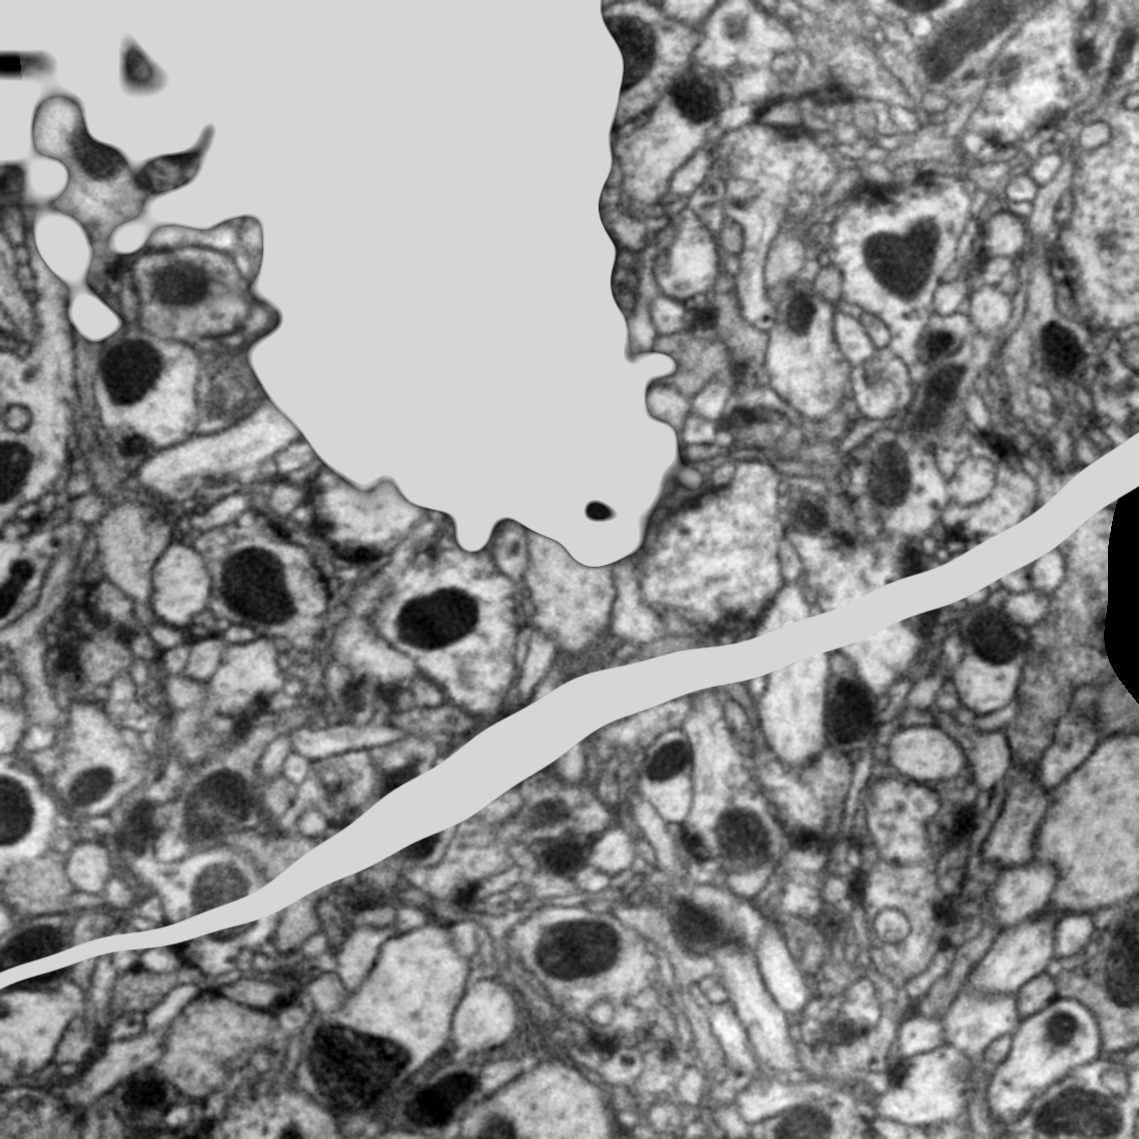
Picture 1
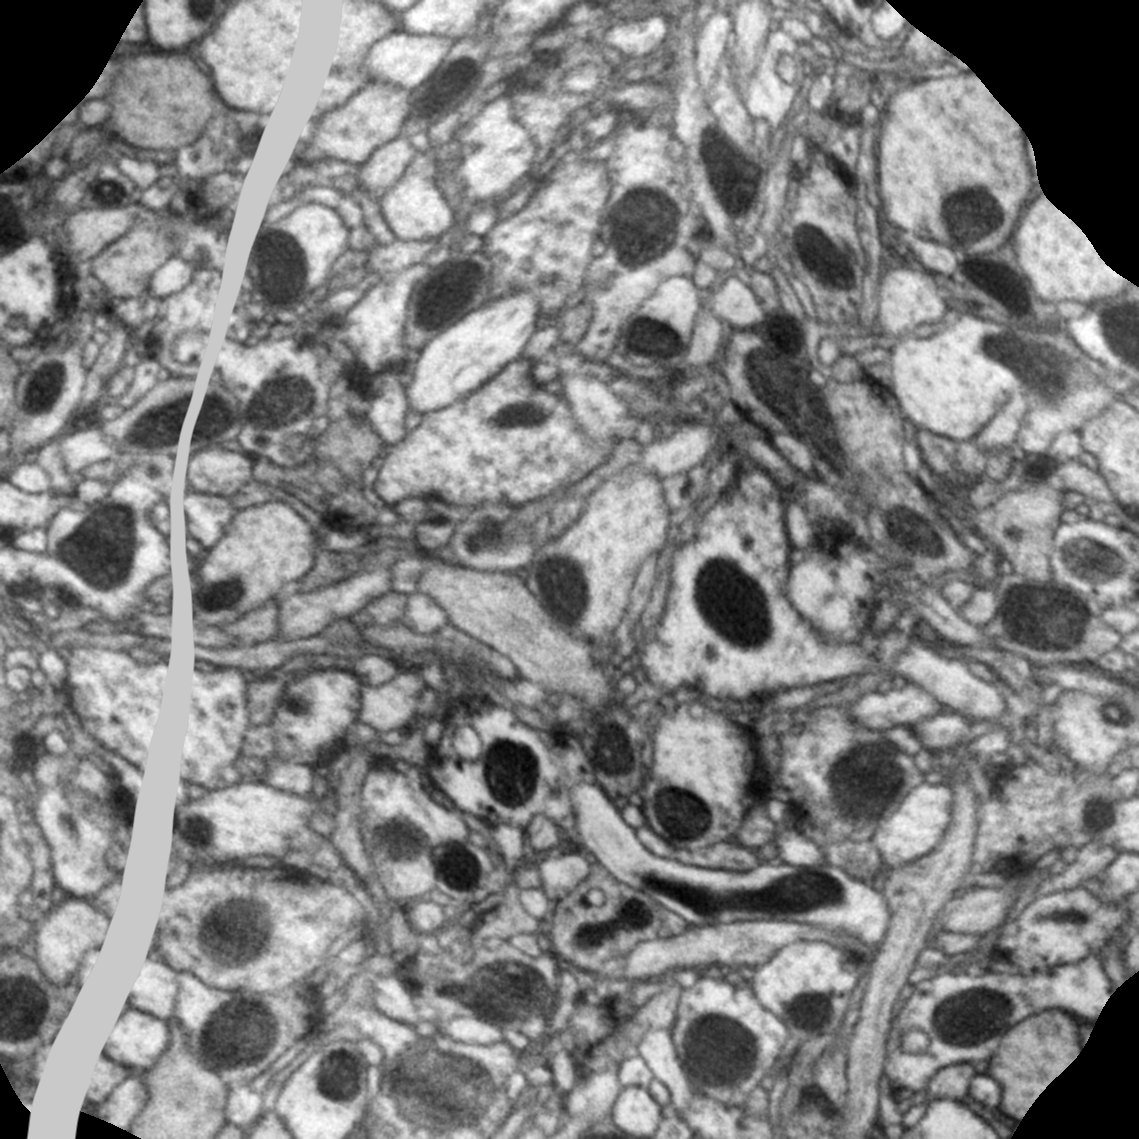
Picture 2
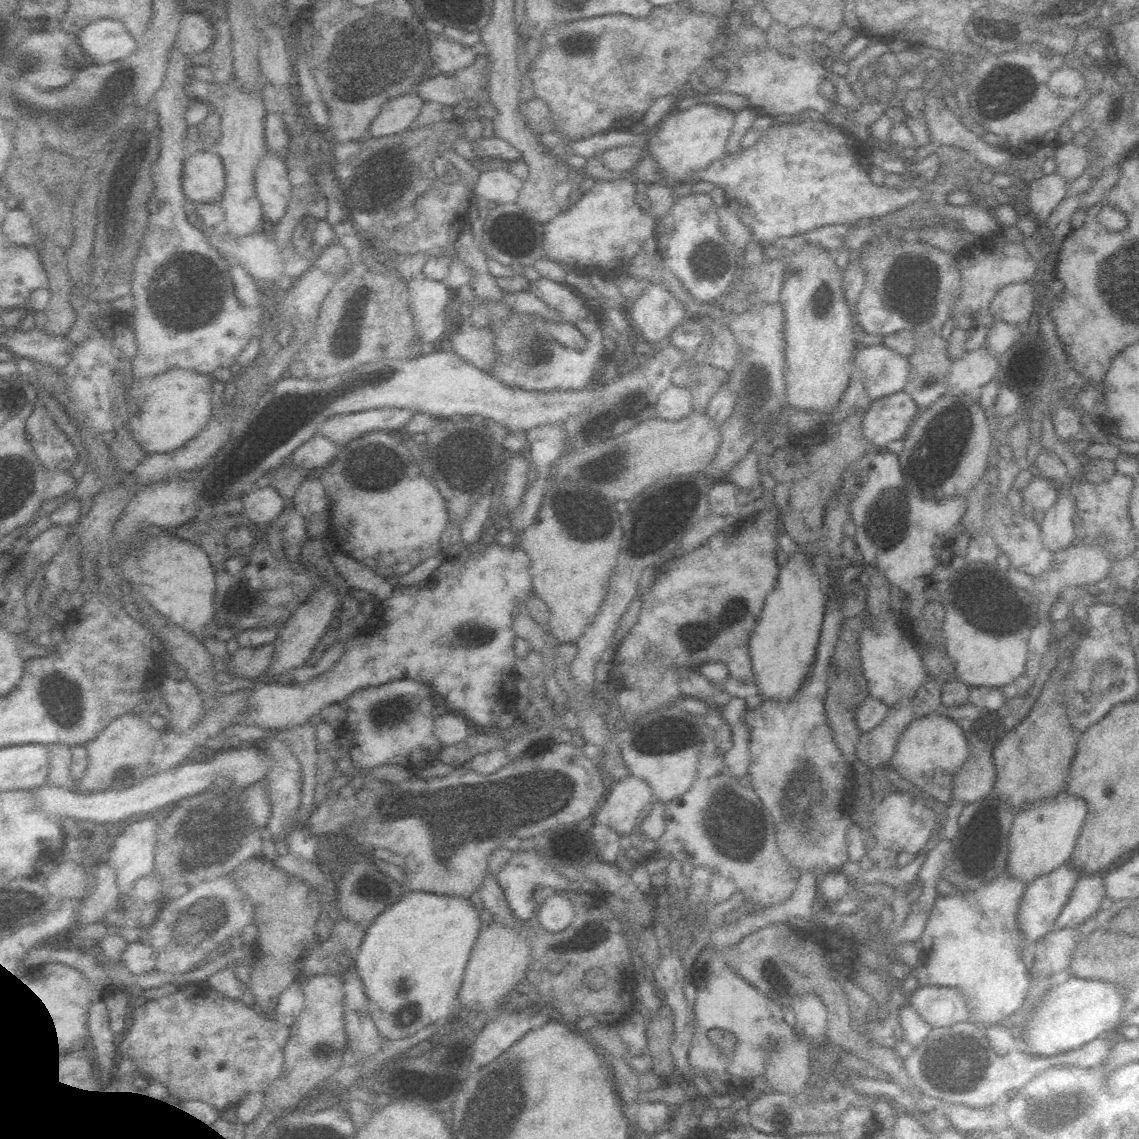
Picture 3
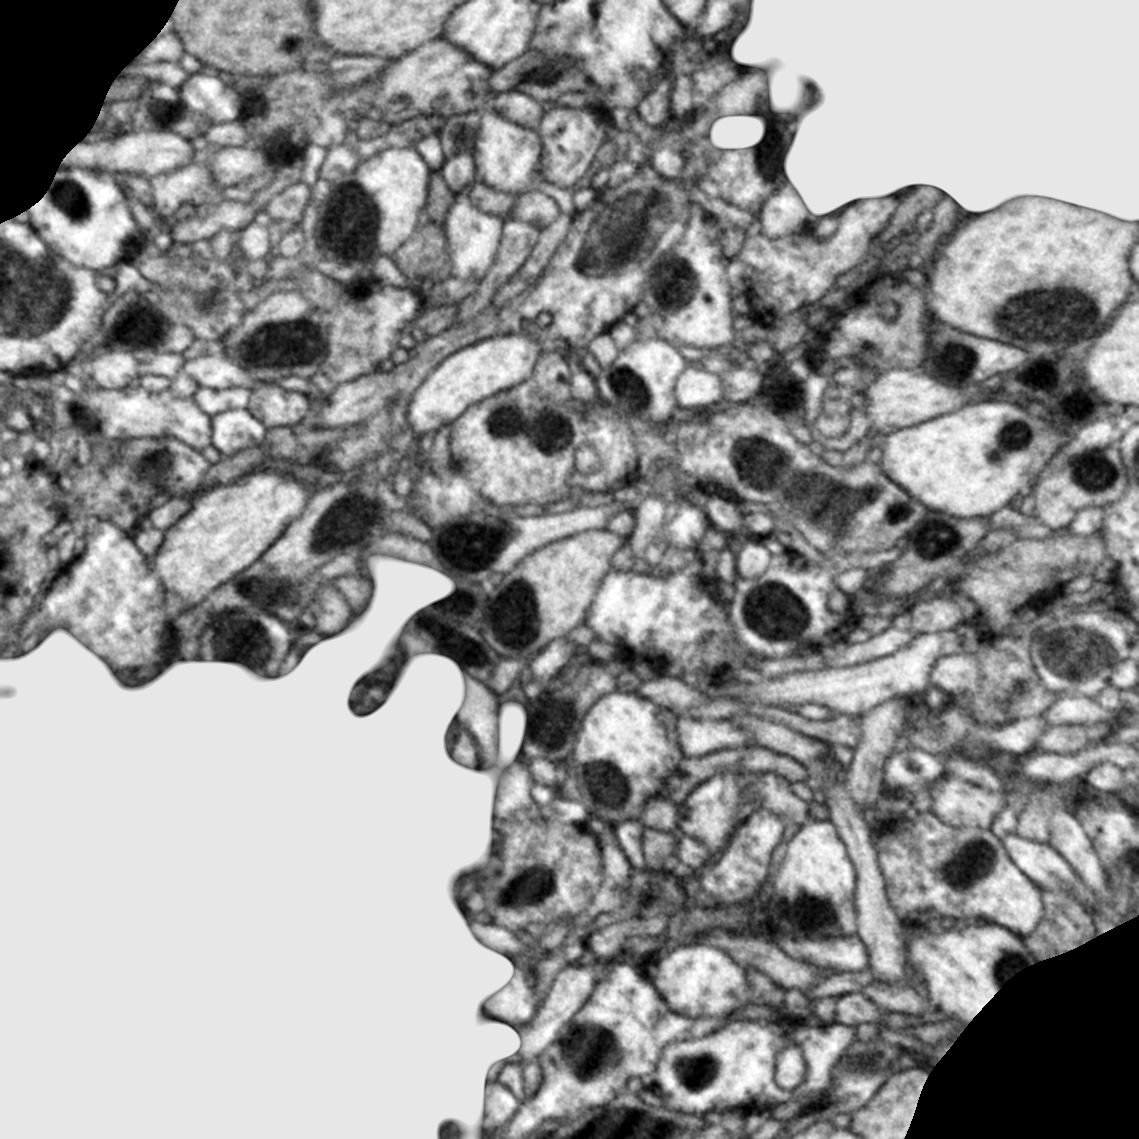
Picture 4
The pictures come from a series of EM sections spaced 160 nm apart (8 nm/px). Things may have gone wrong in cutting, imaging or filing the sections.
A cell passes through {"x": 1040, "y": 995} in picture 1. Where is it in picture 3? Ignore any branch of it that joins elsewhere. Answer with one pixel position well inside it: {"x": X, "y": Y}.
{"x": 1052, "y": 954}

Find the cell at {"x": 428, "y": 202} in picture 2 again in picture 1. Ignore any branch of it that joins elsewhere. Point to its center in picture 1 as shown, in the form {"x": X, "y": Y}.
{"x": 925, "y": 752}

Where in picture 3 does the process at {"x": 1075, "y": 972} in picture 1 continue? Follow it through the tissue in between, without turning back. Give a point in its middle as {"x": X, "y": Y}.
{"x": 1138, "y": 966}

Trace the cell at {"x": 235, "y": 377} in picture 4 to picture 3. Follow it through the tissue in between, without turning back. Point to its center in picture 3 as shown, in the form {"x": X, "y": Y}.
{"x": 976, "y": 368}

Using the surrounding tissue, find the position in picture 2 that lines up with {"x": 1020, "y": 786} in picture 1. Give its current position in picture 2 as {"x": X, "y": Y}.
{"x": 366, "y": 135}

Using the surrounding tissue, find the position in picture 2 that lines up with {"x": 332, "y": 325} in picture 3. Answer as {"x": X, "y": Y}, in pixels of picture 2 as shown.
{"x": 632, "y": 933}

